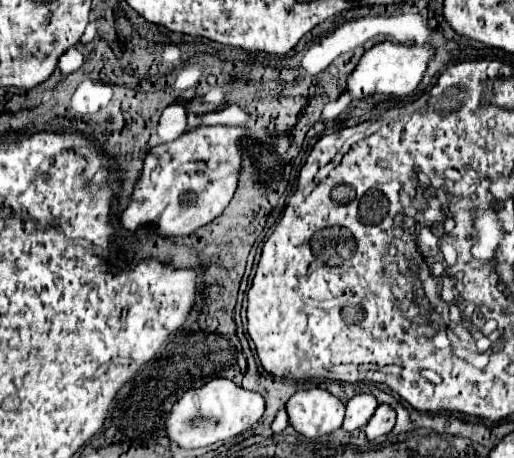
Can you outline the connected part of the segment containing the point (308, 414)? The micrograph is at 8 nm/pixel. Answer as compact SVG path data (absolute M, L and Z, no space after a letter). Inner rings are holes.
M314 387L298 391L286 405L290 425L306 439L328 437L338 431L344 419L344 405L332 393Z

